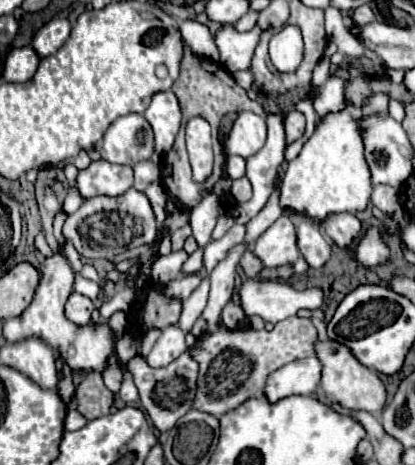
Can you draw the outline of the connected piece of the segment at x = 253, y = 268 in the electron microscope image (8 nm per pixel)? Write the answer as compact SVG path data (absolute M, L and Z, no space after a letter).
M247 251L247 253L245 253L245 259L243 259L243 269L245 269L245 275L247 275L247 277L255 279L257 273L261 271L261 261L259 261L251 251Z

